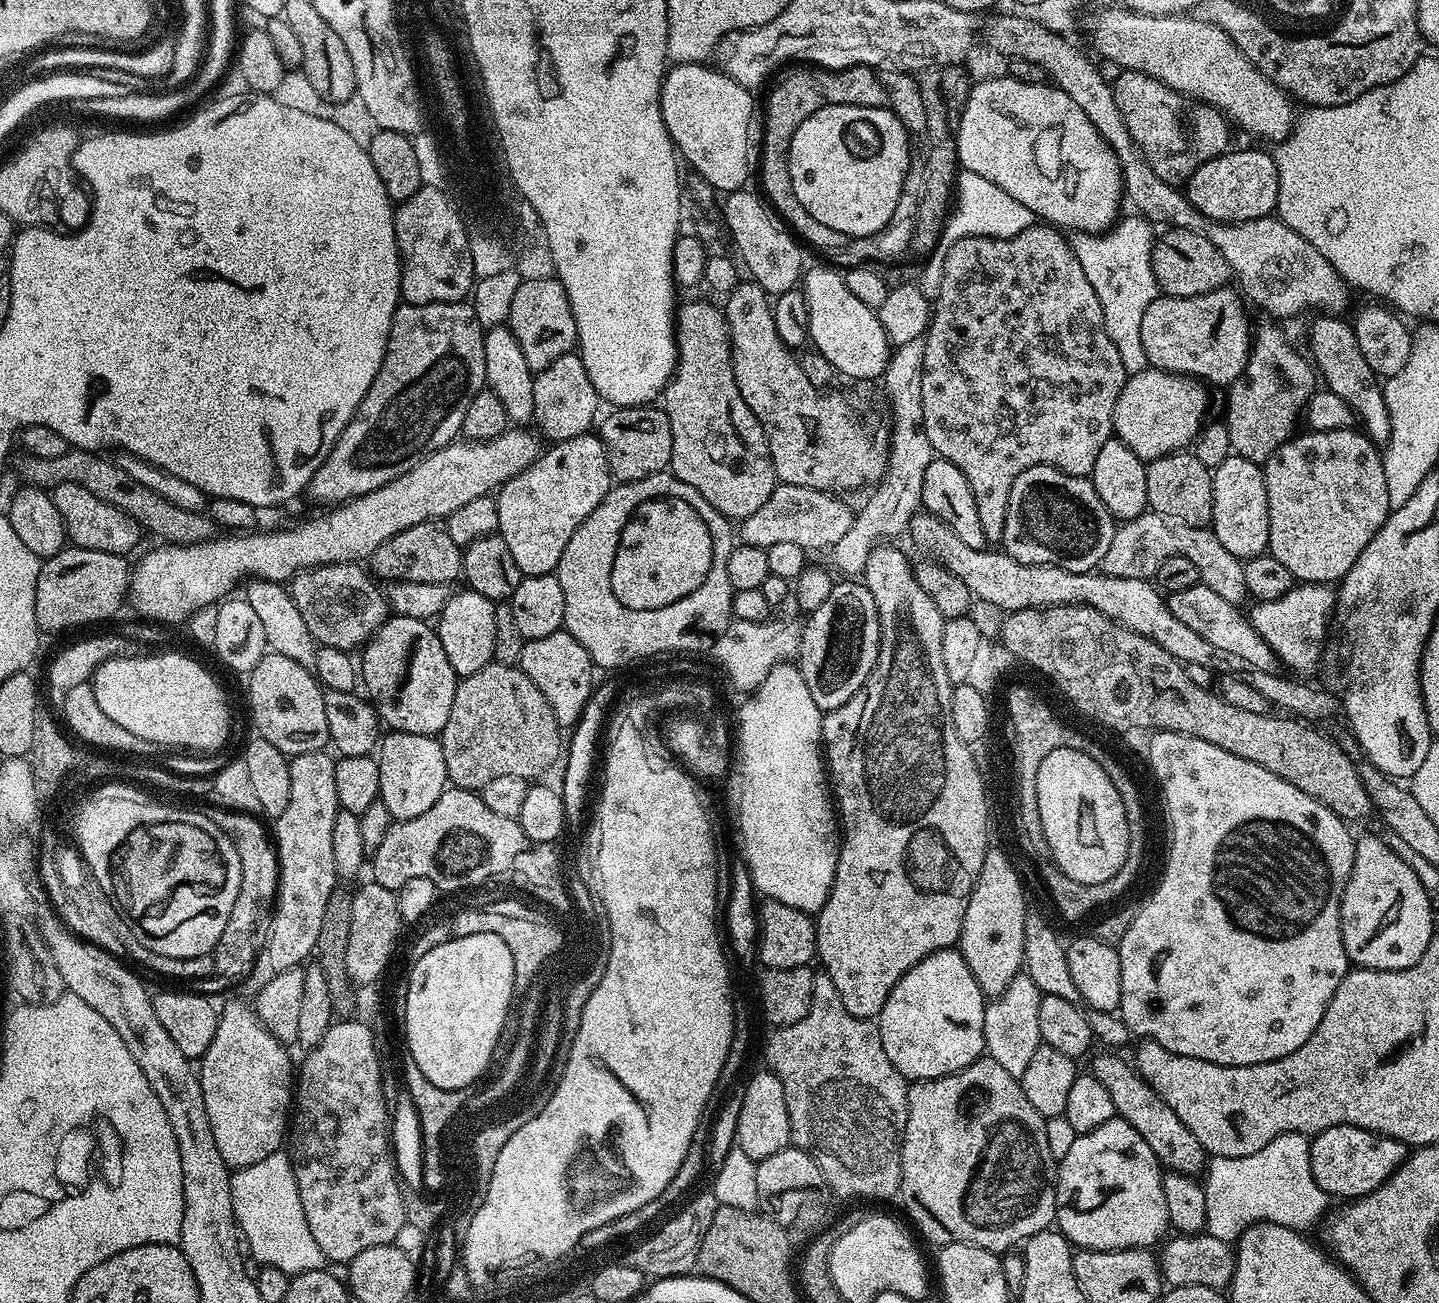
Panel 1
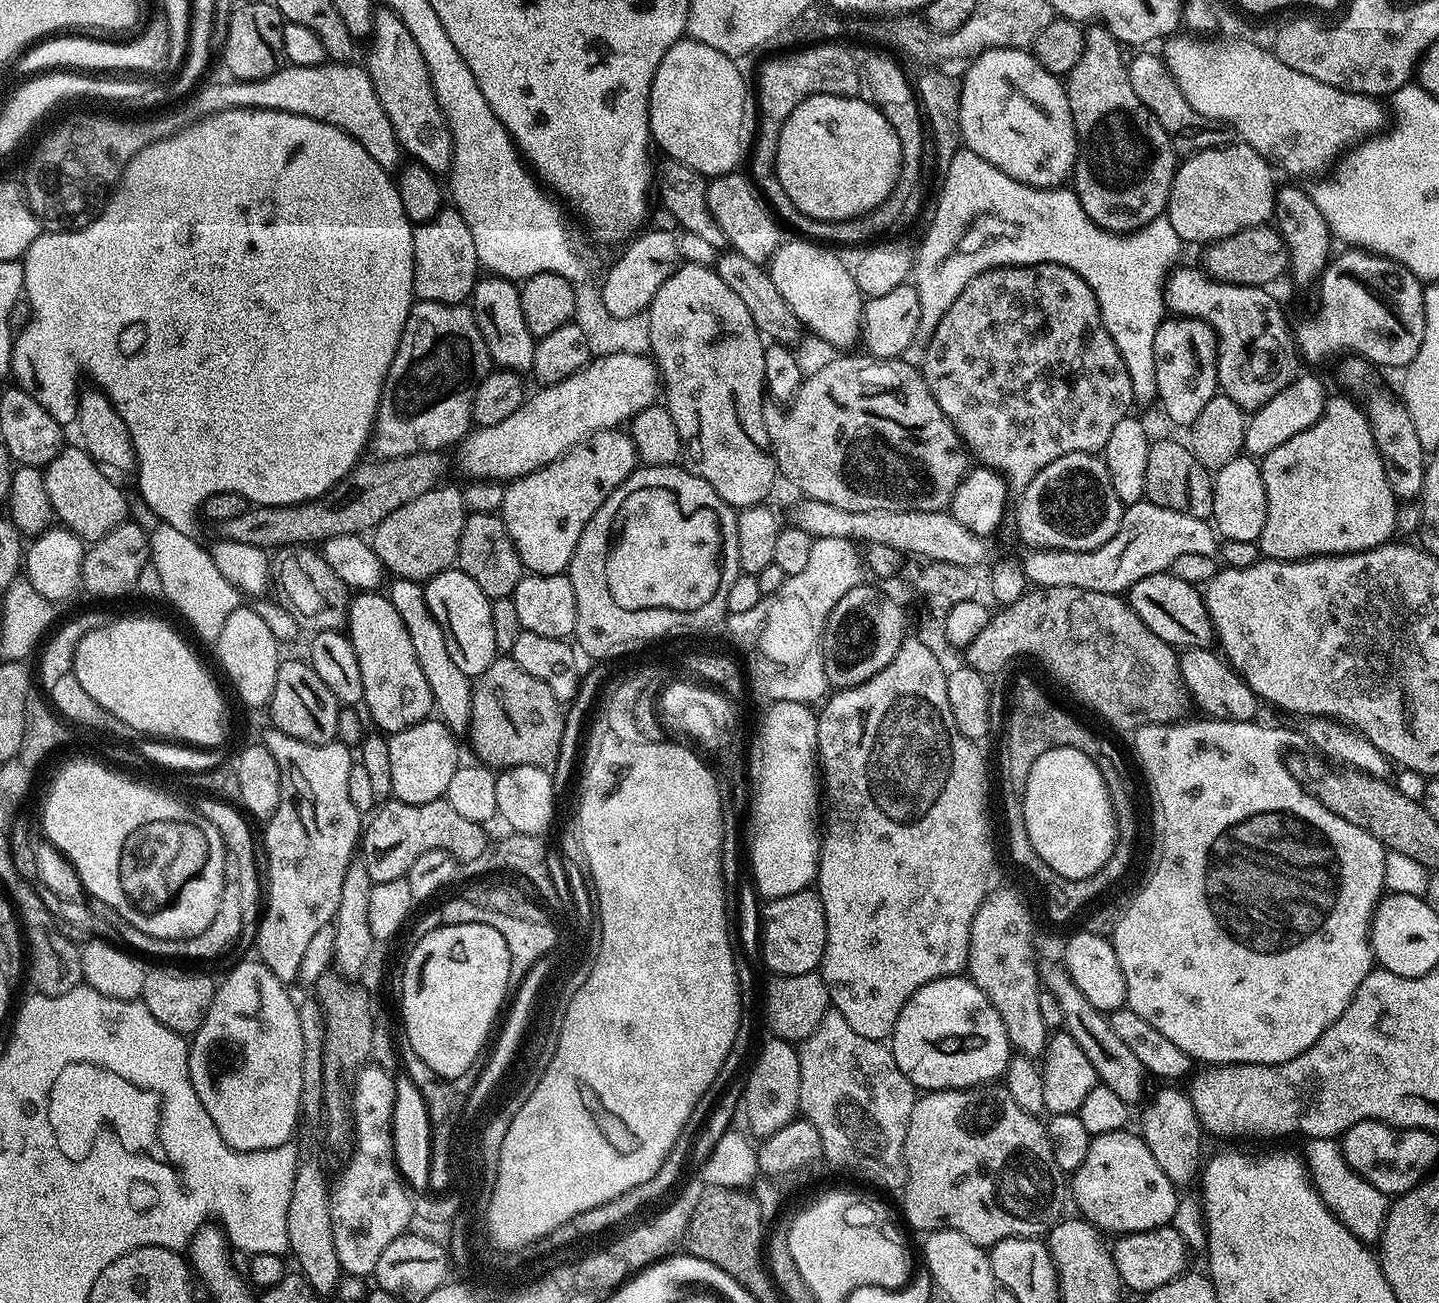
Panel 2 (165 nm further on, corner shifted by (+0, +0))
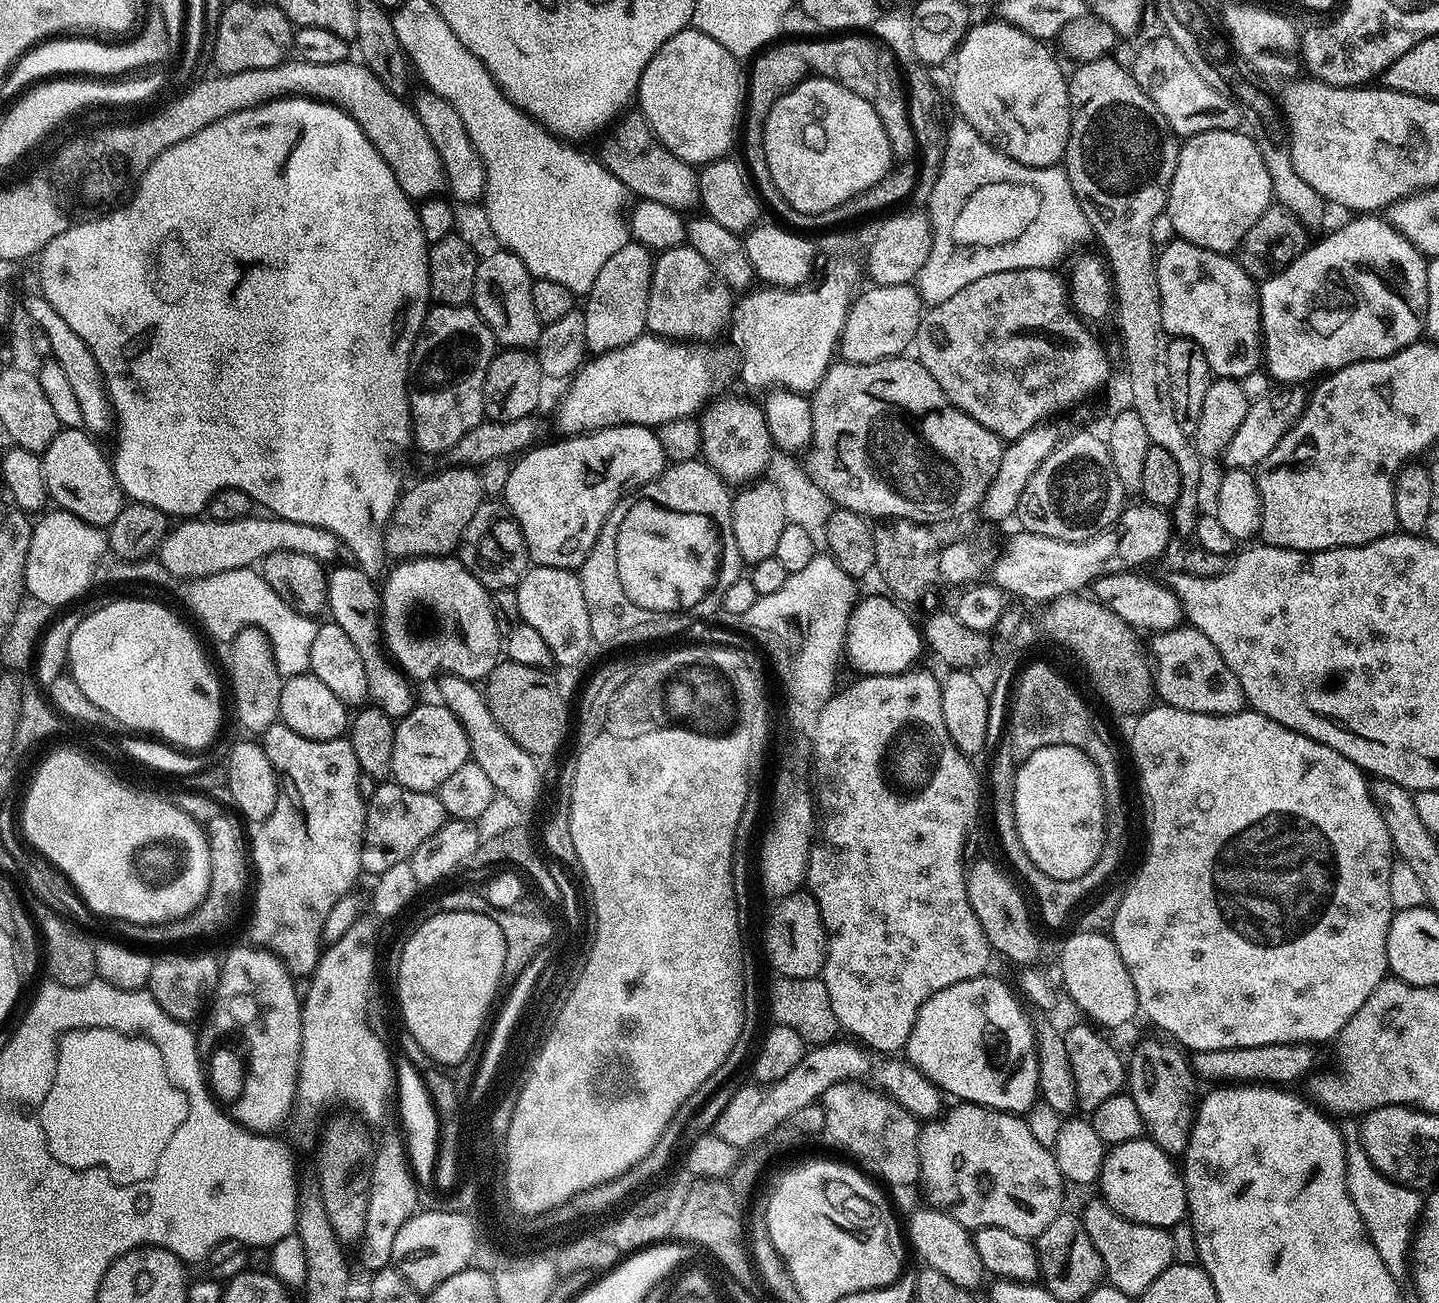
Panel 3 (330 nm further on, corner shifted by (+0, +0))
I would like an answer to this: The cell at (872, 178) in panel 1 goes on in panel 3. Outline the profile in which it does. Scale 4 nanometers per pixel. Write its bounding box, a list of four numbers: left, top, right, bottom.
[764,78,893,216]

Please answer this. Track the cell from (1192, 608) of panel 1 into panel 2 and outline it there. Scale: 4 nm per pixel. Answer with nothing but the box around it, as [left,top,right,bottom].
[1126,570,1214,648]

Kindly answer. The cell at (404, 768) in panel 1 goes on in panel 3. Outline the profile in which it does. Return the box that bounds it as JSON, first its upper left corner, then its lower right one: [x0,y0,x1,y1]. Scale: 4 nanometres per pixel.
[391,702,469,792]

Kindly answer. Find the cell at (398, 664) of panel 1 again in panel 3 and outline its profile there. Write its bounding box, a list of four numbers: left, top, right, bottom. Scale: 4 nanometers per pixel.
[327,566,414,718]

